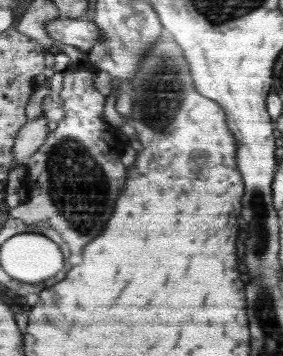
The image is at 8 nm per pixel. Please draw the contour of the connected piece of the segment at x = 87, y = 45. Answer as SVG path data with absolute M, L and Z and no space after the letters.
M58 17L45 24L45 31L57 46L69 44L86 52L101 42L101 31L92 18Z

